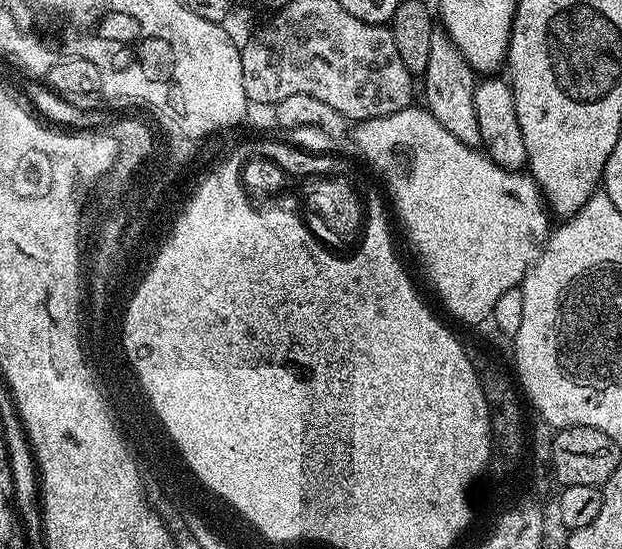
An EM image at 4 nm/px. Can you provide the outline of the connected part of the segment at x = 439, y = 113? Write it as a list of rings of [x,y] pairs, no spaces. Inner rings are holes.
[[[437,28],[429,43],[429,64],[421,76],[422,105],[433,116],[433,120],[437,120],[441,128],[445,128],[445,132],[457,136],[461,144],[479,148],[481,147],[481,127],[477,124],[476,85],[477,75],[461,56],[457,44],[453,44],[446,30]]]

